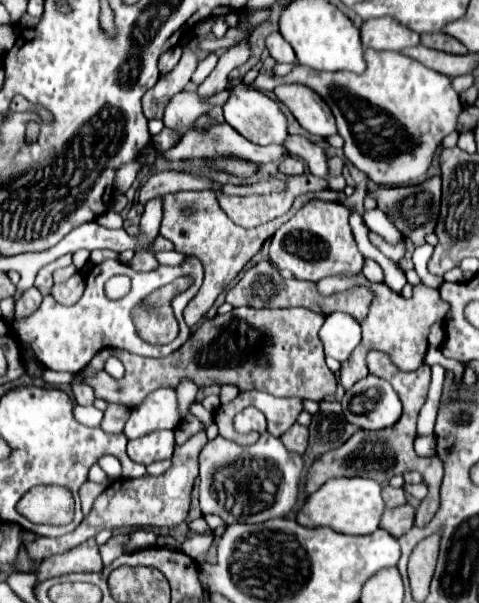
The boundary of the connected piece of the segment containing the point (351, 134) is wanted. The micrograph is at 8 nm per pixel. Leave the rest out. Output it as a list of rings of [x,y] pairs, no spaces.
[[[366,50],[364,52],[366,70],[362,74],[354,72],[324,72],[324,70],[312,70],[302,64],[294,64],[292,72],[282,78],[272,78],[270,86],[276,84],[304,84],[312,88],[316,94],[322,96],[322,100],[330,106],[338,134],[344,138],[344,154],[346,158],[362,172],[368,174],[368,178],[382,186],[398,186],[398,184],[412,184],[414,178],[422,176],[430,160],[440,146],[442,138],[456,130],[456,118],[462,112],[462,104],[458,100],[456,90],[450,86],[450,78],[444,74],[436,74],[434,70],[428,70],[424,64],[400,54],[400,52],[378,52],[378,50]]]

